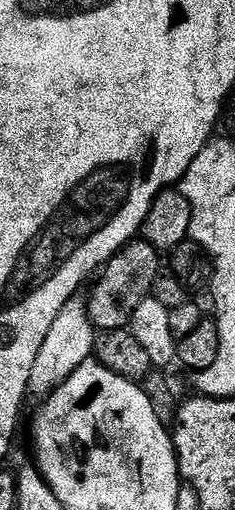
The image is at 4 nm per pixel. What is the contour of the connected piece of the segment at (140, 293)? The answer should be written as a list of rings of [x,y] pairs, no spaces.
[[[135,238],[124,245],[101,269],[97,277],[98,285],[94,293],[88,296],[90,321],[94,323],[95,329],[102,332],[129,329],[132,314],[136,314],[136,306],[140,306],[140,302],[153,293],[154,283],[163,268],[163,257],[146,240]]]

